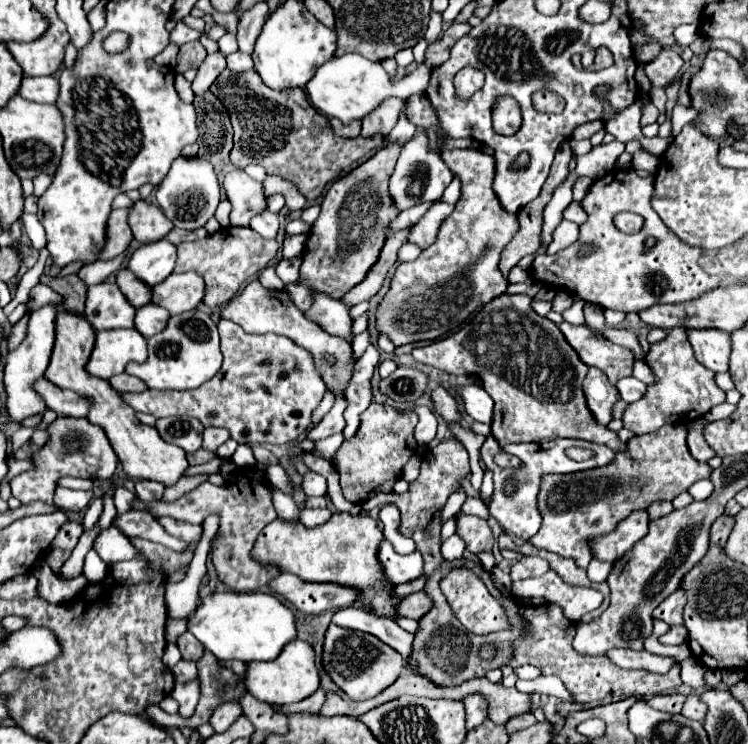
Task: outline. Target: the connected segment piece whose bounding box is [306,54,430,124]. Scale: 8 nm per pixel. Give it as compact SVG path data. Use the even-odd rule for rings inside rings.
M346 54L344 58L328 60L306 84L306 90L316 110L320 110L328 118L340 118L342 124L350 124L352 120L362 120L364 116L368 116L374 108L378 108L390 96L408 98L412 94L422 94L428 88L428 82L430 82L430 68L426 64L418 66L414 72L410 72L402 80L390 82L380 62L372 62L358 54Z

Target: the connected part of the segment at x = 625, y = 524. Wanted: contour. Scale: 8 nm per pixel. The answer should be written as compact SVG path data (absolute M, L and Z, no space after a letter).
M634 510L628 518L618 522L618 526L604 536L596 536L588 542L592 558L602 562L616 562L622 558L638 540L648 534L648 512L646 510Z

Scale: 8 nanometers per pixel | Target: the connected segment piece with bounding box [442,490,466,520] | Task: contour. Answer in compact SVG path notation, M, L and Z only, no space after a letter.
M462 490L450 494L450 498L442 510L442 520L448 520L450 516L454 516L460 510L460 506L464 504L464 500L466 500L466 492L462 492Z

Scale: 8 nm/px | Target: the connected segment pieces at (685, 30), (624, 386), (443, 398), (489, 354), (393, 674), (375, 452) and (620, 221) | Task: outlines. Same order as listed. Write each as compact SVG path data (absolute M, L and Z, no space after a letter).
M684 24L684 26L678 26L674 30L676 34L676 40L680 46L688 46L692 44L696 38L698 38L698 24Z
M632 376L622 378L622 380L616 384L616 388L618 388L622 400L626 400L626 402L636 402L636 400L640 400L640 398L644 396L644 392L646 392L646 384L640 382L640 380L636 380L636 378L632 378Z
M436 388L432 392L432 402L434 402L436 412L444 418L446 424L456 424L456 422L462 420L462 414L458 410L458 402L456 402L456 398L448 390Z
M502 294L488 302L482 312L490 316L492 324L480 324L474 330L464 326L444 340L414 348L412 356L422 364L456 376L476 376L494 400L492 434L502 446L512 442L582 438L604 444L614 454L628 450L616 432L598 426L594 420L582 392L588 366L572 350L564 334L558 332L558 326L532 310L528 294Z
M330 626L324 642L324 668L332 676L332 680L352 698L352 700L368 700L388 688L404 670L404 658L392 650L388 644L380 642L376 636L356 630L346 630L338 626Z
M374 404L360 416L360 420L362 424L356 436L342 444L334 460L344 498L350 502L364 502L374 492L392 492L392 486L400 478L404 464L418 448L418 442L414 440L418 416L414 412L400 414L392 406Z
M620 212L614 216L614 226L624 234L640 232L642 224L644 224L644 220L640 218L640 214L634 214L634 212Z

